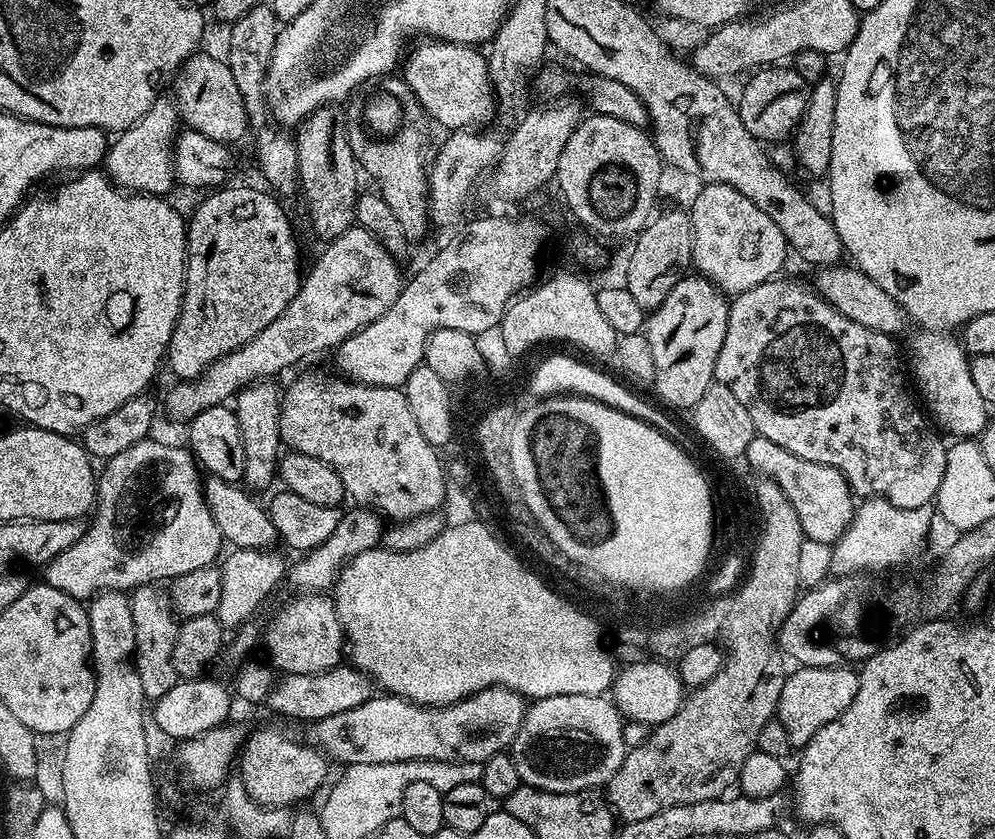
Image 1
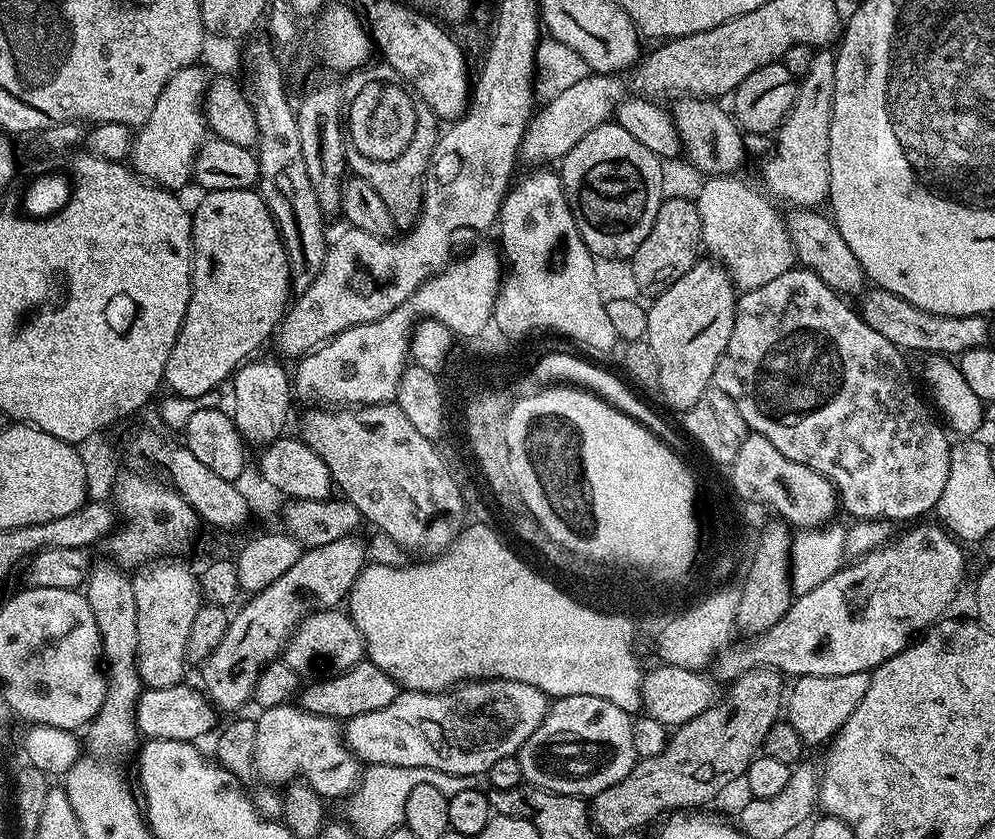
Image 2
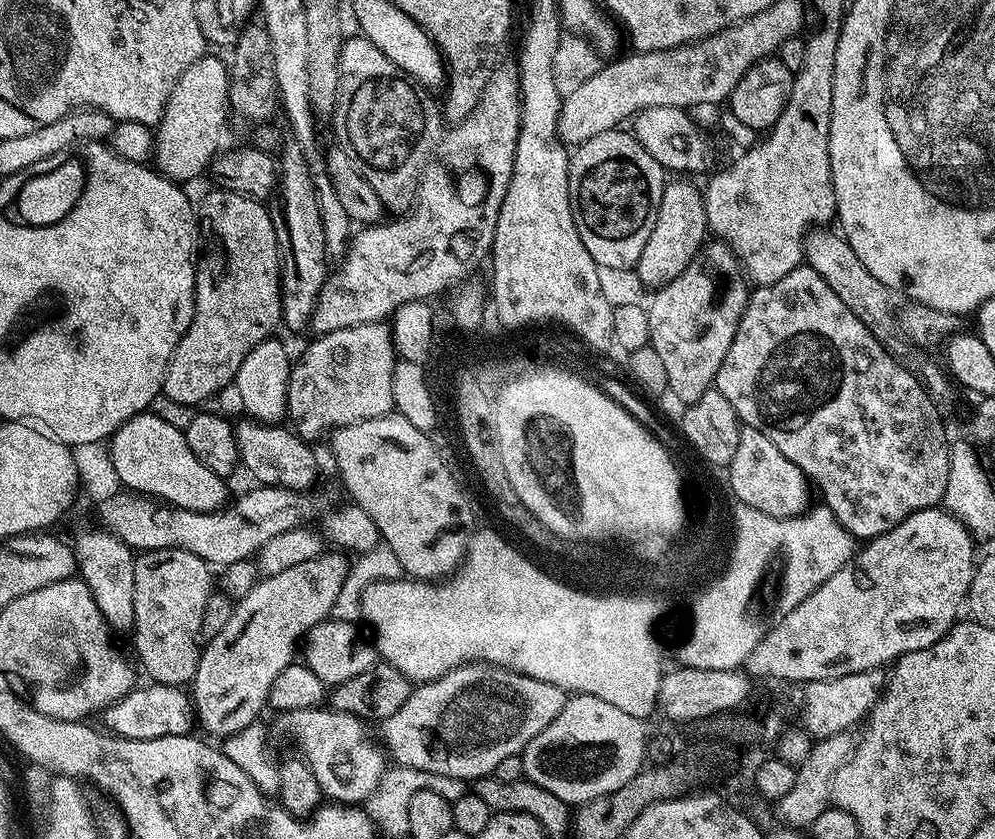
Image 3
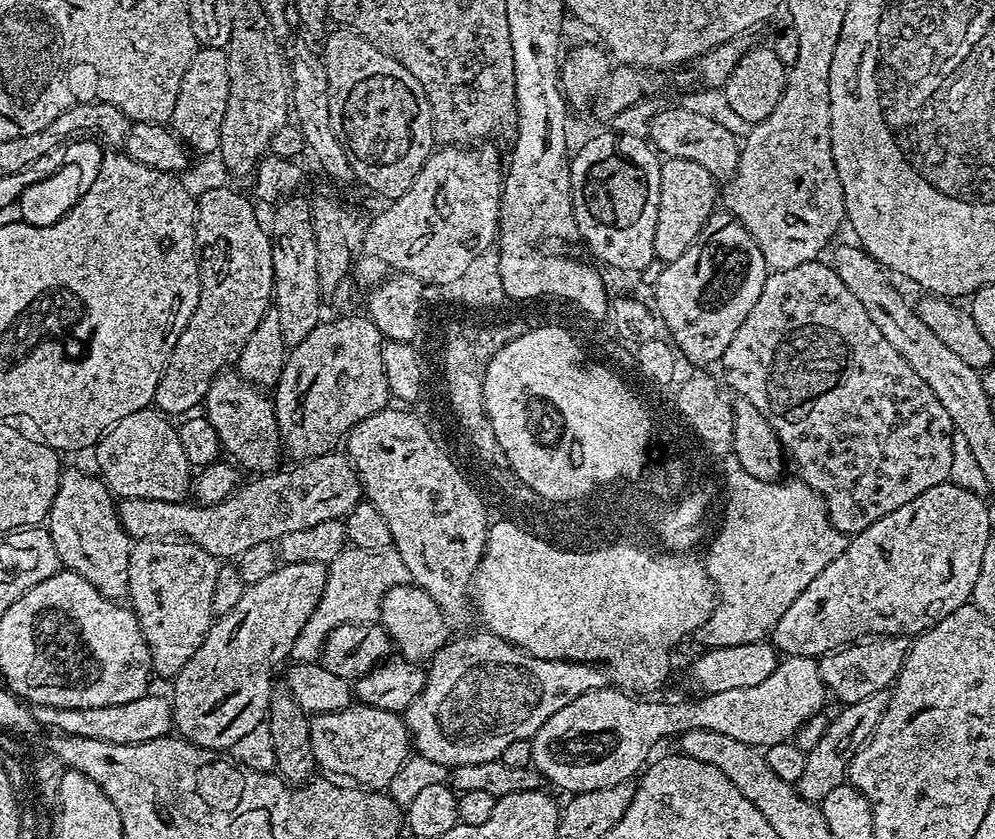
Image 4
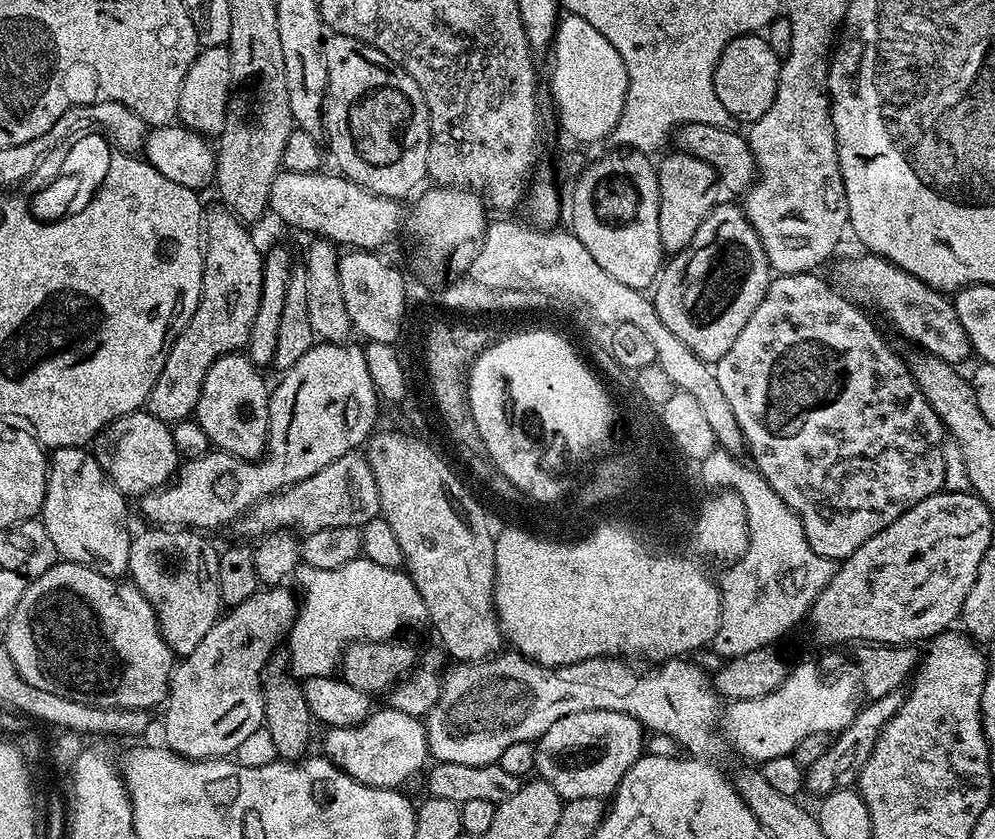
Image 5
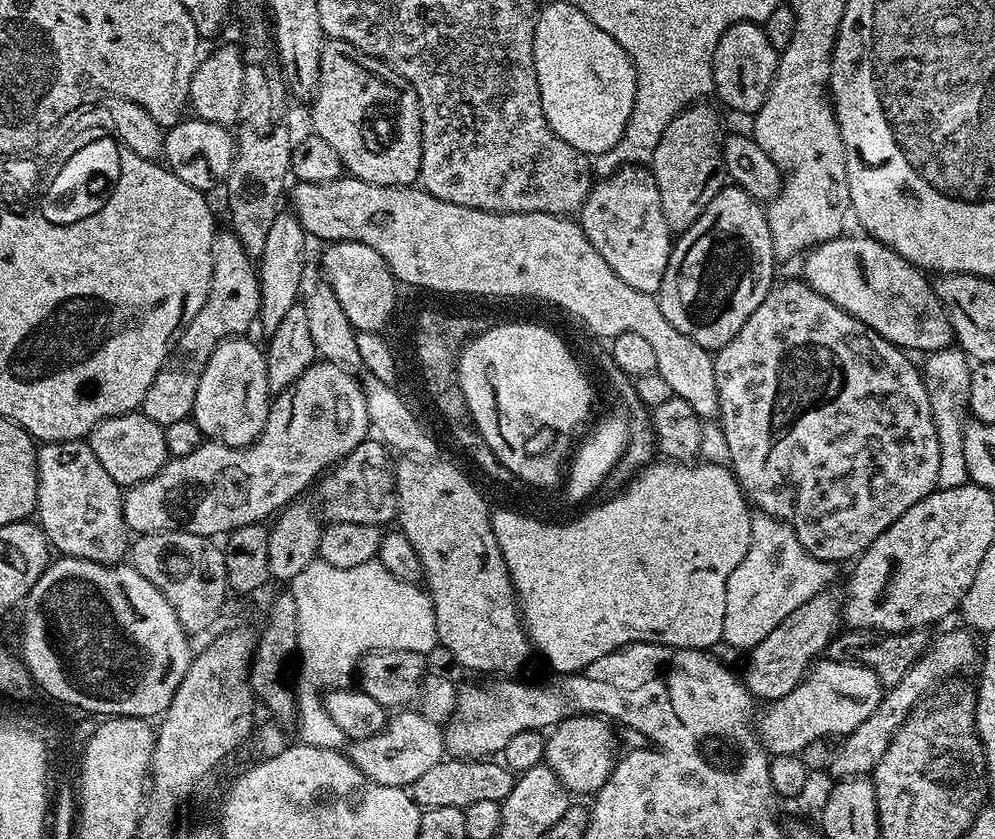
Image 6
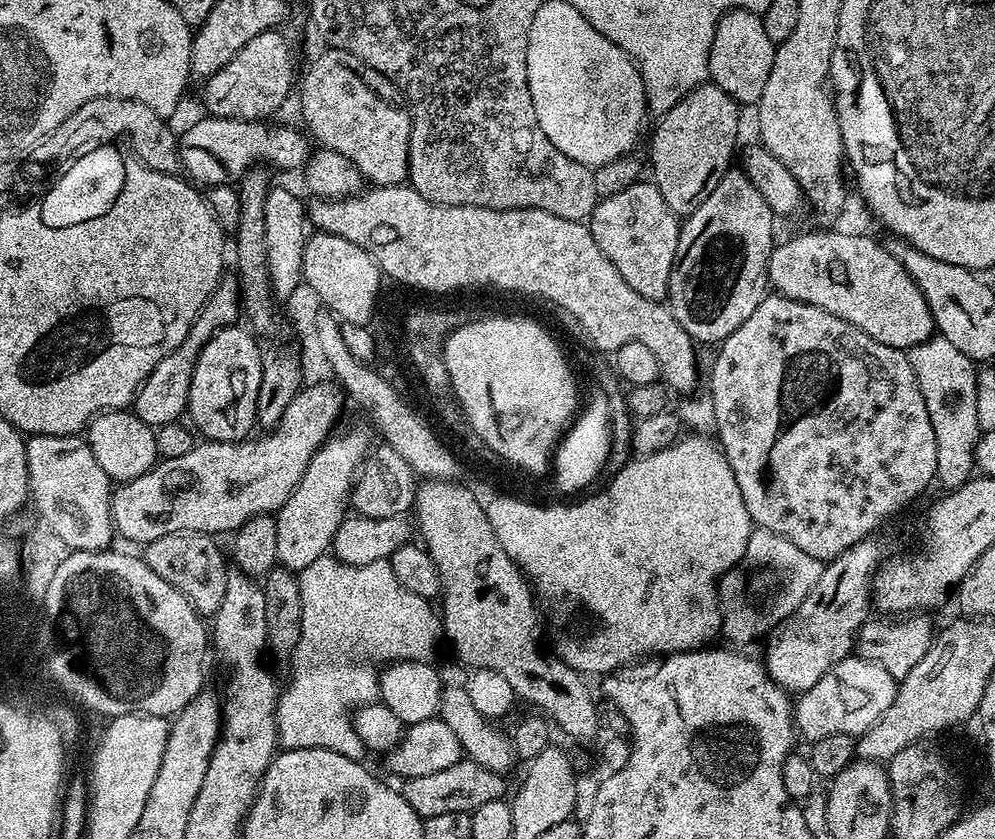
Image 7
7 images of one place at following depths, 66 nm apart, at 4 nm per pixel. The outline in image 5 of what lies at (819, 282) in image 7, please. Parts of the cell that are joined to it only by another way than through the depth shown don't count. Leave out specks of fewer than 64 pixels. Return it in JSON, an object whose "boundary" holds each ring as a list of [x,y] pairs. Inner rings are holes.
{"boundary":[[[863,255],[844,260],[837,266],[840,292],[849,300],[869,309],[877,308],[910,343],[917,344],[917,349],[929,352],[931,356],[942,358],[950,365],[960,366],[967,356],[973,355],[972,343],[958,318],[955,303],[945,293],[924,284],[882,256]]]}

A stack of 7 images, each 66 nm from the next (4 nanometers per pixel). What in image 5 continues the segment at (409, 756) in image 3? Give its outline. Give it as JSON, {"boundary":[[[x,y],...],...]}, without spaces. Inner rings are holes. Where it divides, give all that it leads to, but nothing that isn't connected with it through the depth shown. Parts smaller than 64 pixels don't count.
{"boundary":[[[508,650],[503,654],[497,654],[487,660],[478,660],[475,662],[460,662],[452,668],[443,677],[440,685],[440,697],[438,702],[429,710],[426,719],[424,720],[424,729],[428,735],[428,751],[433,761],[445,764],[446,762],[454,762],[462,766],[482,766],[483,764],[497,763],[502,754],[502,750],[506,750],[506,746],[514,746],[514,742],[537,741],[540,735],[546,730],[550,730],[550,726],[554,726],[554,722],[558,722],[558,718],[566,718],[566,714],[578,714],[582,710],[598,710],[605,708],[606,710],[614,710],[615,712],[627,712],[628,715],[633,716],[635,720],[640,721],[641,725],[649,733],[660,733],[668,735],[676,740],[681,749],[696,752],[699,748],[708,748],[712,744],[712,739],[716,736],[716,728],[718,732],[718,721],[722,716],[722,700],[718,695],[713,681],[699,668],[696,664],[691,664],[691,659],[677,658],[675,660],[663,661],[653,672],[648,672],[645,676],[635,676],[632,673],[631,663],[625,662],[620,658],[601,658],[599,660],[584,660],[580,664],[567,664],[564,668],[548,668],[544,664],[538,664],[534,660],[529,660],[528,657],[520,655],[515,650]]]}

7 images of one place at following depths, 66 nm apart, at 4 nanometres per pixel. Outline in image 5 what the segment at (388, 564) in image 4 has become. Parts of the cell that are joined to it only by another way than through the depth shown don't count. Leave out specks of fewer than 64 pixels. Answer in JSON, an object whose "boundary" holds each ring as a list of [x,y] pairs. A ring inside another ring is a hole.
{"boundary":[[[361,558],[346,562],[346,566],[338,566],[334,570],[304,566],[299,569],[299,576],[300,584],[304,587],[304,600],[302,596],[296,621],[286,637],[286,651],[291,671],[300,678],[331,676],[341,663],[344,649],[355,640],[392,640],[403,624],[416,624],[426,616],[424,603],[411,576],[400,568],[387,568],[370,559]]]}

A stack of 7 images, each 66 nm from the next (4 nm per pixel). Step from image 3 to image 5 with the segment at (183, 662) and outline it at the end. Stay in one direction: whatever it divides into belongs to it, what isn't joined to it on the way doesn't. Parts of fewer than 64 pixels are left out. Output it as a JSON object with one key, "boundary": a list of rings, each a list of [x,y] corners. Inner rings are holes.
{"boundary":[[[154,526],[138,532],[130,546],[129,577],[151,602],[164,641],[177,657],[188,656],[222,615],[219,551],[201,533]]]}

